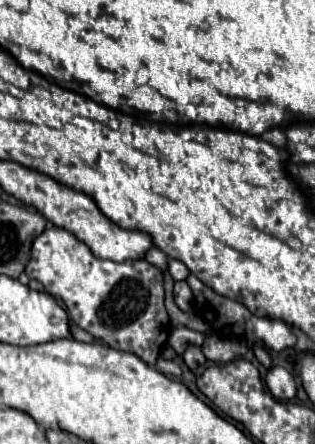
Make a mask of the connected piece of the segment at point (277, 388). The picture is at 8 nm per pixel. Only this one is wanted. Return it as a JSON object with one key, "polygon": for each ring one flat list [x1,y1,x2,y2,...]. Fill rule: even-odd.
{"polygon":[[272,367,268,371,268,375,266,375,266,385,268,385,270,393,278,401,292,401,292,399,296,399,294,377,284,367]]}

